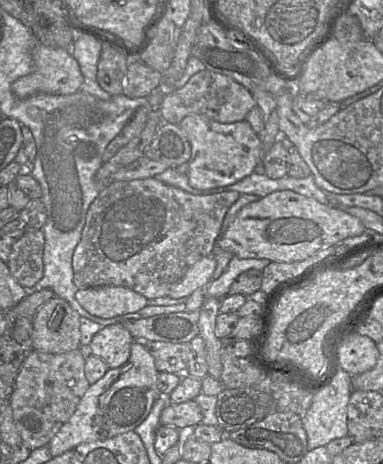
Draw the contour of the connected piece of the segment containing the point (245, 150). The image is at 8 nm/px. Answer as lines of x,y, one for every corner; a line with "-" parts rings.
190,114
178,126
190,143
191,155
186,175
195,189
206,190
234,184
261,165
261,141
246,120
225,124
203,115

